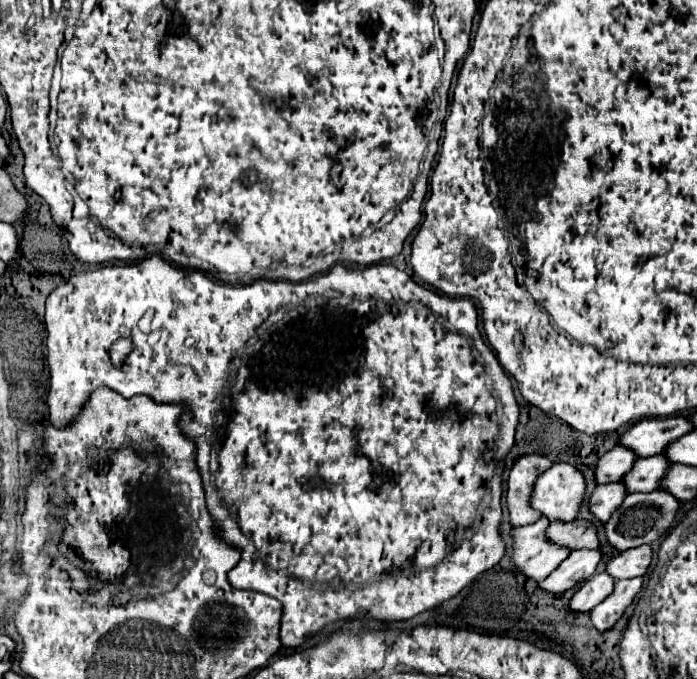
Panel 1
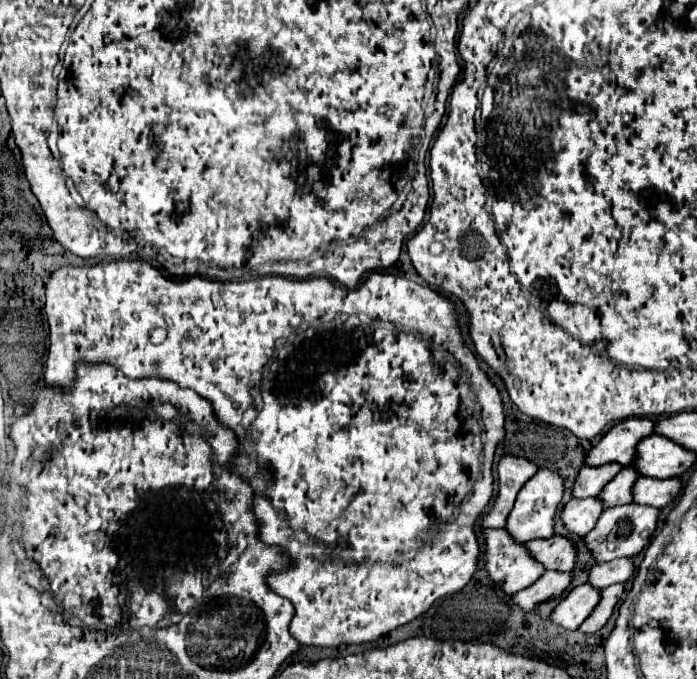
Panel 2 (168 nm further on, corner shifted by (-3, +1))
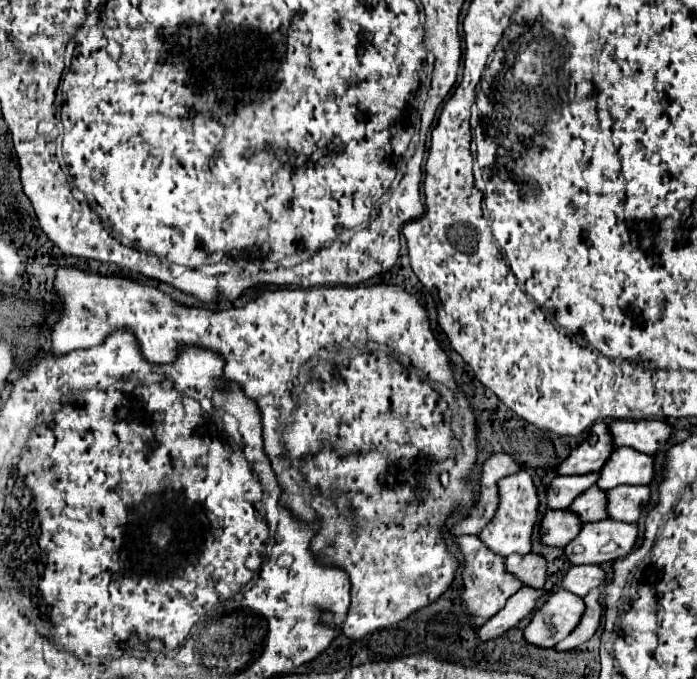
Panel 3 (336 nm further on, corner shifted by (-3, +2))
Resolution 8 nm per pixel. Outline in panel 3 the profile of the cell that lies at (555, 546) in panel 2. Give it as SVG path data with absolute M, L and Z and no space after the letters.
M528 552L528 554L510 554L506 558L508 572L516 574L524 582L524 586L542 588L548 580L548 560L542 554Z

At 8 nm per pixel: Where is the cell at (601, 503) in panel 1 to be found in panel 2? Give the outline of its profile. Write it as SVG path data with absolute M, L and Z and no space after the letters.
M596 497L572 499L564 505L560 519L562 519L564 527L568 529L568 533L574 533L578 537L586 537L592 531L592 527L596 525L602 511L604 511L604 507Z

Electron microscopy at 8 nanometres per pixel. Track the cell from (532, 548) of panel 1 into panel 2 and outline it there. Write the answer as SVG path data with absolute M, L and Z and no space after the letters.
M482 529L482 535L486 539L486 571L506 595L526 589L544 573L544 567L530 557L526 547L514 543L504 529Z

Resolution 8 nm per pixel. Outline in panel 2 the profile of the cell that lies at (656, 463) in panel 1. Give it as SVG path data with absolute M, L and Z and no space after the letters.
M622 467L622 471L600 491L598 499L604 507L618 507L632 501L632 483L636 481L636 471L630 467Z

